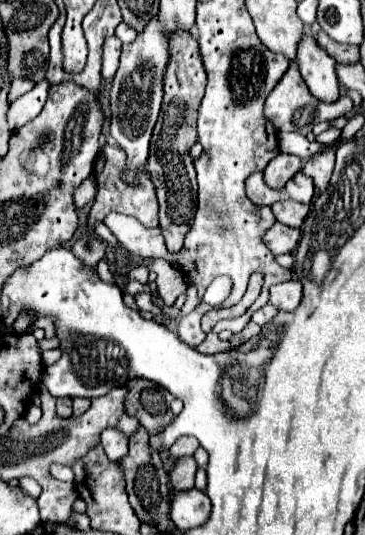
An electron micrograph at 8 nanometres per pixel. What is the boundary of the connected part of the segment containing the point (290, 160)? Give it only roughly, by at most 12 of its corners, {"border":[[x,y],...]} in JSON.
{"border":[[279,153],[263,169],[269,187],[285,183],[303,167],[295,155]]}

